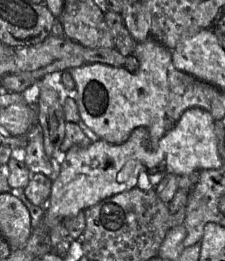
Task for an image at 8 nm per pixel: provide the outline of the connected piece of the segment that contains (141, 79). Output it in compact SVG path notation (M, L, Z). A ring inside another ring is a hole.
M152 38L137 43L134 55L139 62L139 68L134 73L128 72L124 67L114 67L101 63L85 63L80 67L68 70L75 82L76 98L81 120L90 128L98 139L109 143L119 144L128 139L132 131L144 126L149 130L149 140L146 144L150 150L158 147L159 140L166 133L164 127L166 106L169 94L168 72L172 67L172 50Z

